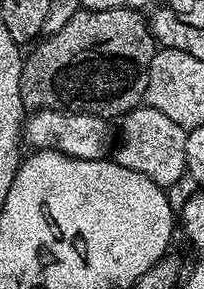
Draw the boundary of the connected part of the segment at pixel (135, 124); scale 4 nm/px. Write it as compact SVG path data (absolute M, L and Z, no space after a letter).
M139 107L125 114L121 118L120 124L122 124L122 138L119 141L117 138L116 148L112 153L113 160L117 161L118 164L128 167L148 179L152 179L152 183L163 187L176 183L178 179L187 174L185 161L187 130L182 129L180 123L172 123L172 119L168 119L168 115L160 115L160 111L156 111L155 109Z

